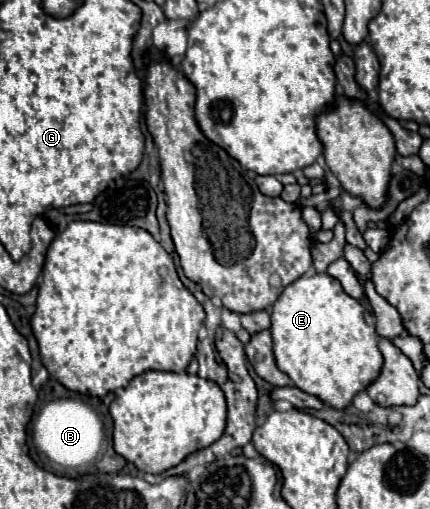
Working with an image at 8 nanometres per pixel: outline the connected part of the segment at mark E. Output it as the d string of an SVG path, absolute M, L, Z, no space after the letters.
M308 273L292 281L272 305L272 339L274 339L274 355L278 369L284 371L298 389L304 389L310 395L320 397L326 405L336 409L344 409L352 403L352 397L366 389L372 383L382 365L382 357L378 351L378 333L376 319L370 315L364 305L352 299L342 285L330 277L328 273Z

